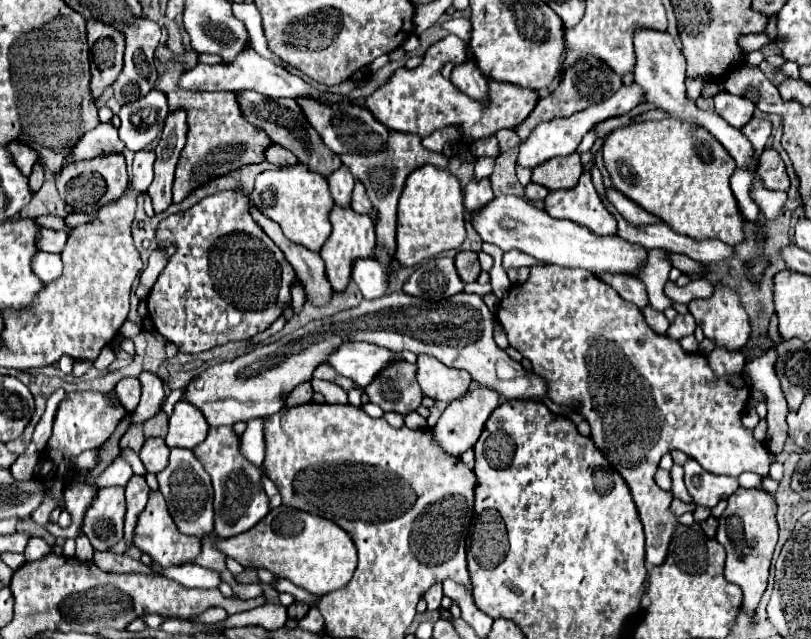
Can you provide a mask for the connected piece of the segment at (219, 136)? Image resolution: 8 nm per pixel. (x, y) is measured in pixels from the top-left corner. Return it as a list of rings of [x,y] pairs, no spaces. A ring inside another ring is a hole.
[[[170,61],[166,65],[162,79],[156,83],[156,89],[166,93],[170,111],[178,109],[178,107],[184,107],[188,111],[188,127],[190,127],[190,117],[192,117],[192,147],[190,147],[190,129],[188,129],[188,139],[180,153],[180,161],[176,165],[174,203],[180,203],[192,189],[218,177],[218,175],[210,175],[212,163],[228,163],[226,165],[226,167],[230,167],[228,171],[238,169],[248,163],[260,163],[260,161],[264,161],[264,149],[272,143],[264,131],[260,131],[244,121],[244,117],[238,109],[238,103],[236,103],[236,93],[182,91],[182,89],[178,89],[178,77],[182,73],[184,73],[184,67],[176,61]]]

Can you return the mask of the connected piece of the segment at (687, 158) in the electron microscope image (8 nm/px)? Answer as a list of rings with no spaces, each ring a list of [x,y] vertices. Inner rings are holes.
[[[672,117],[662,121],[626,125],[608,133],[602,147],[602,155],[614,187],[622,191],[626,197],[630,197],[634,203],[644,207],[646,211],[666,221],[672,231],[680,235],[688,235],[696,241],[712,239],[712,237],[728,245],[740,245],[744,241],[746,221],[740,215],[738,203],[730,189],[730,177],[736,171],[736,165],[730,153],[706,129],[696,127],[696,133],[694,133],[694,125]]]

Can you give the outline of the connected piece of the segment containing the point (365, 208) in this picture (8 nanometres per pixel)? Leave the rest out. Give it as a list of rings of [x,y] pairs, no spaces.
[[[356,181],[354,191],[352,191],[352,209],[358,211],[358,213],[368,213],[368,215],[374,219],[370,201],[368,201],[368,197],[366,197],[366,189],[364,189],[364,185],[360,185],[360,181]]]

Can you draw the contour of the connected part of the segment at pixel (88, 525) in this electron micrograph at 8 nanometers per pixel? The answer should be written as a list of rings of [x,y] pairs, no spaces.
[[[124,487],[100,489],[96,503],[84,517],[84,533],[88,535],[94,551],[106,551],[118,543],[124,529],[124,515]]]

